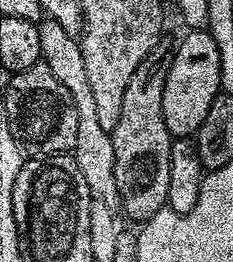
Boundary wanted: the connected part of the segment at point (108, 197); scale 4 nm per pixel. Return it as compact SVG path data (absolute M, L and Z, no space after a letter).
M45 18L39 24L39 42L42 61L51 66L51 74L55 74L55 78L59 78L63 86L67 86L67 94L71 94L71 102L75 102L75 110L79 114L79 131L75 137L72 158L87 182L90 197L93 200L102 200L107 206L116 209L119 201L115 182L115 146L112 135L103 130L99 114L95 114L95 98L91 95L91 81L87 79L87 66L83 66L78 37L63 30L59 22Z

